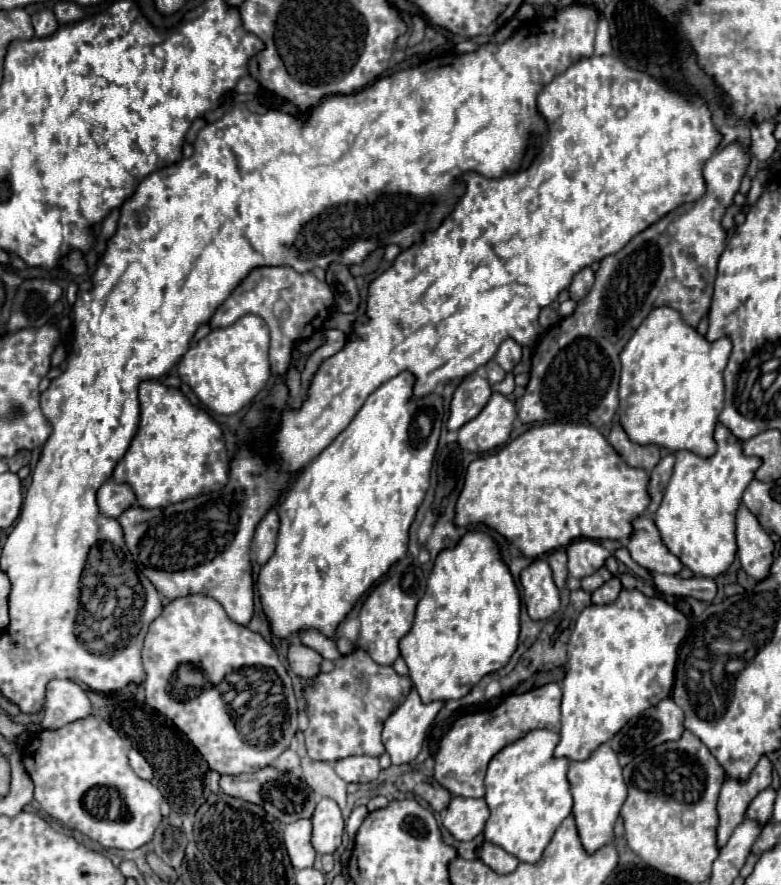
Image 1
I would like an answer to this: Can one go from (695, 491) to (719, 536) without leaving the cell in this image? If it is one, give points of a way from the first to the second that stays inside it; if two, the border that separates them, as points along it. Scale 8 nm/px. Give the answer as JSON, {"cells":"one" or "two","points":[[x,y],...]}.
{"cells":"one","points":[[699,533]]}

